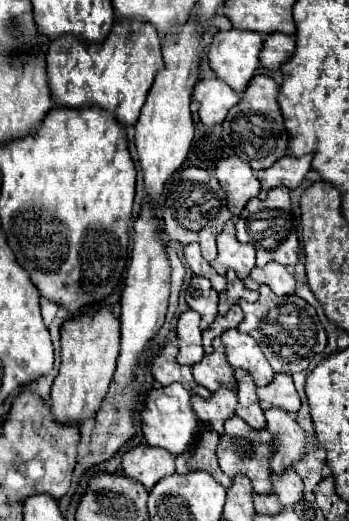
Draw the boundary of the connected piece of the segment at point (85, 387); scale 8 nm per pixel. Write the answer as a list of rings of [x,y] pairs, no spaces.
[[[101,308],[101,310],[93,310],[87,314],[81,314],[79,318],[63,322],[63,326],[61,326],[61,366],[59,366],[59,374],[53,382],[53,388],[51,388],[51,410],[59,422],[83,424],[83,420],[97,414],[101,402],[107,396],[109,384],[113,380],[117,356],[119,356],[119,316],[113,310]]]

